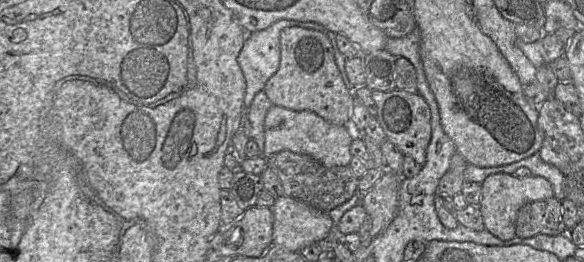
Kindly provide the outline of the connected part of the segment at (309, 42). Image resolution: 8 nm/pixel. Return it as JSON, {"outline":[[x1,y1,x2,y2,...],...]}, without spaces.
{"outline":[[299,26,287,27,280,34,280,65,263,91,273,105,294,111,312,111,330,123,356,132,350,121,354,94,345,85,335,62,332,45,323,32]]}

